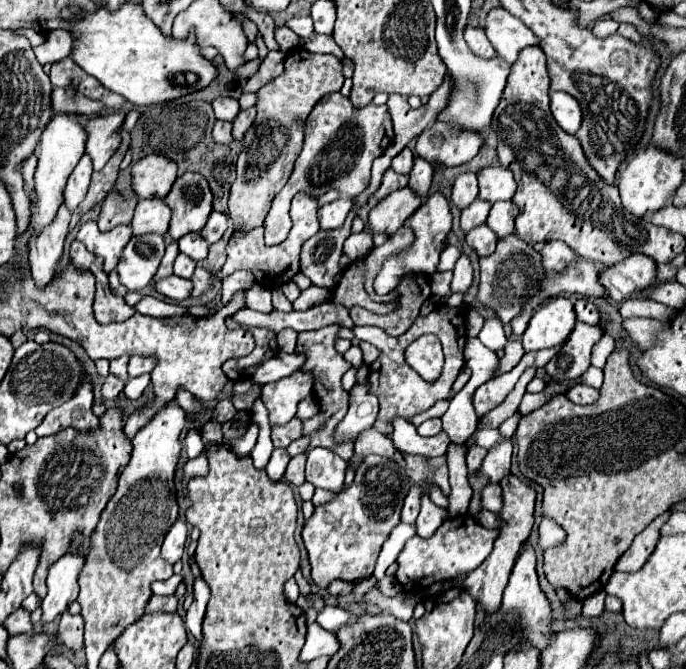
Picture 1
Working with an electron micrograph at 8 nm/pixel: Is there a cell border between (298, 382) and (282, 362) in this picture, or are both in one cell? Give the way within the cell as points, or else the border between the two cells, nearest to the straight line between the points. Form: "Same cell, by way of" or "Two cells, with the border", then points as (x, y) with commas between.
Two cells, with the border (262, 386), (267, 385), (267, 383), (280, 381), (281, 379), (287, 378), (290, 374), (302, 370)

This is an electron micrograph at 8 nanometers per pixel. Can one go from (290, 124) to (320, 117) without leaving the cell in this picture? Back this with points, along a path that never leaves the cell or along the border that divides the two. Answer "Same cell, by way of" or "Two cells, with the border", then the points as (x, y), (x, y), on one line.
Two cells, with the border (289, 179), (297, 157), (301, 154), (302, 146), (304, 145), (308, 116), (311, 114), (314, 106), (325, 95), (339, 92)

